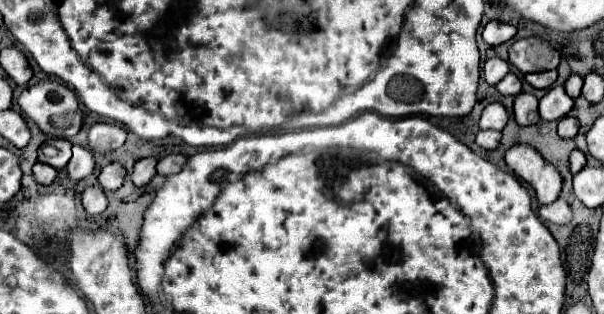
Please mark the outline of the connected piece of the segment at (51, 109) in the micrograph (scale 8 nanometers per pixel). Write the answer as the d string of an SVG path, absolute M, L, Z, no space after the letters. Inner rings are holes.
M41 81L33 87L25 87L25 91L19 95L19 107L45 135L53 139L69 139L81 129L83 113L79 109L79 101L71 89L57 81Z

